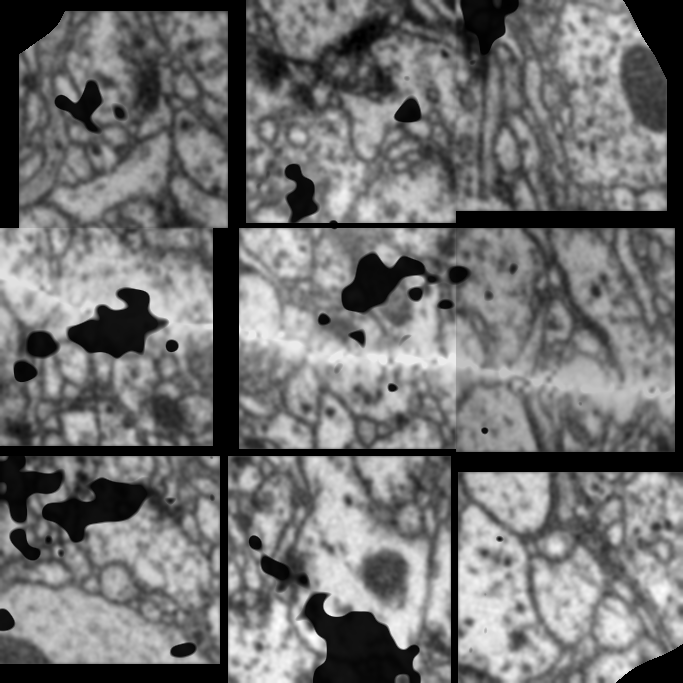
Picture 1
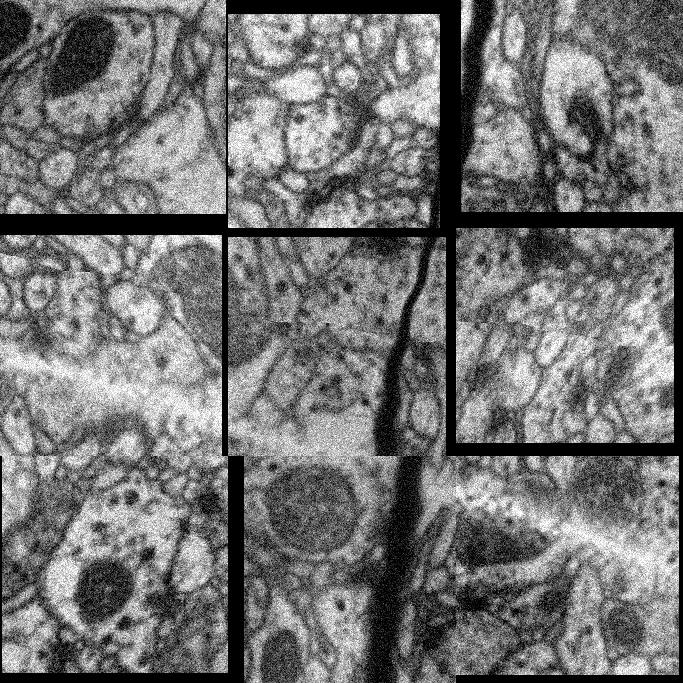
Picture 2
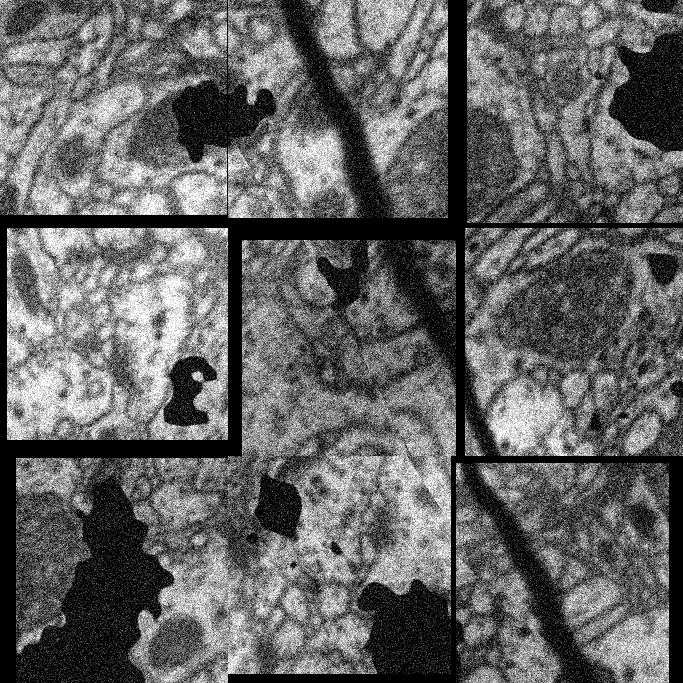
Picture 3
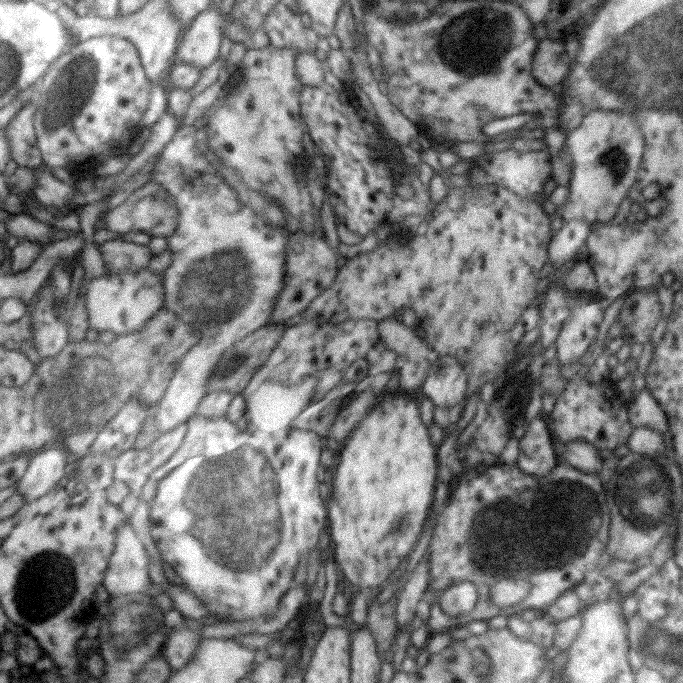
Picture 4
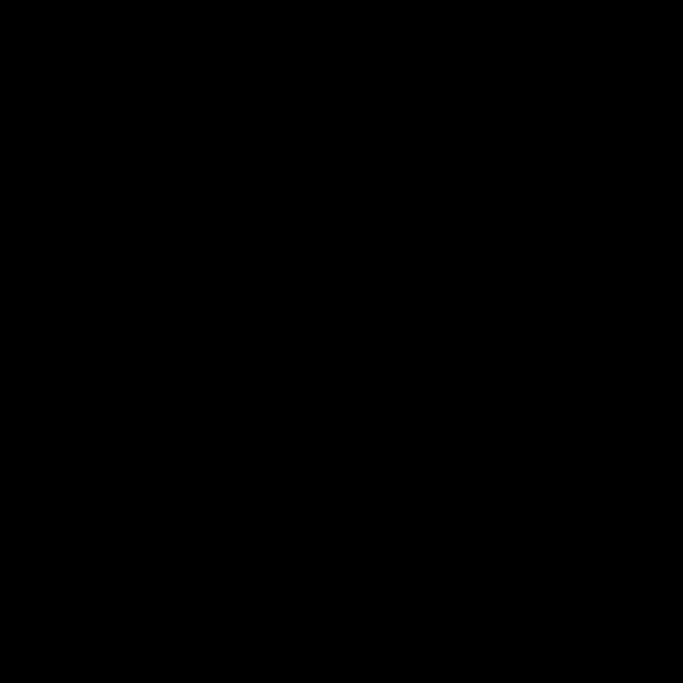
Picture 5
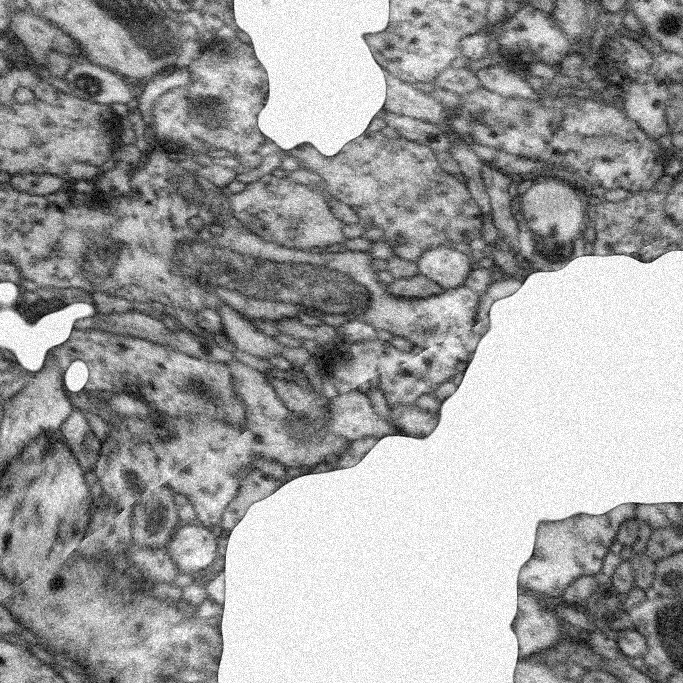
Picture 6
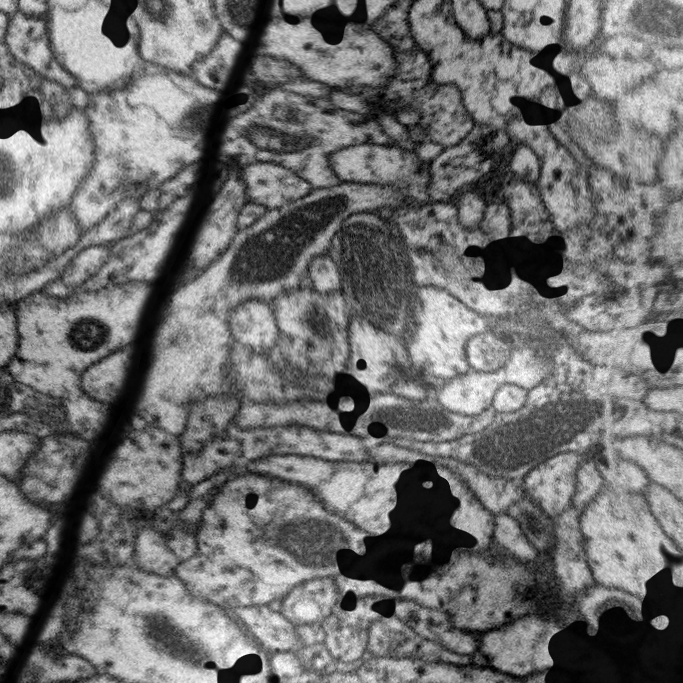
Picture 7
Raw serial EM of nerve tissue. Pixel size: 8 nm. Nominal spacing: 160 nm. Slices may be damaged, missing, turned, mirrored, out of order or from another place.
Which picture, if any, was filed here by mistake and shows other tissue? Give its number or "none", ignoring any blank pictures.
7

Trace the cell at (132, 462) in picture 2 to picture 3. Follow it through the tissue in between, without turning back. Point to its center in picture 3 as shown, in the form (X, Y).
(638, 205)

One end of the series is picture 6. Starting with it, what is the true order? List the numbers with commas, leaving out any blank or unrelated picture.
6, 1, 2, 4, 3

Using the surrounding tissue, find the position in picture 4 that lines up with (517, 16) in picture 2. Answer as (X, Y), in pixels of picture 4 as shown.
(564, 50)

